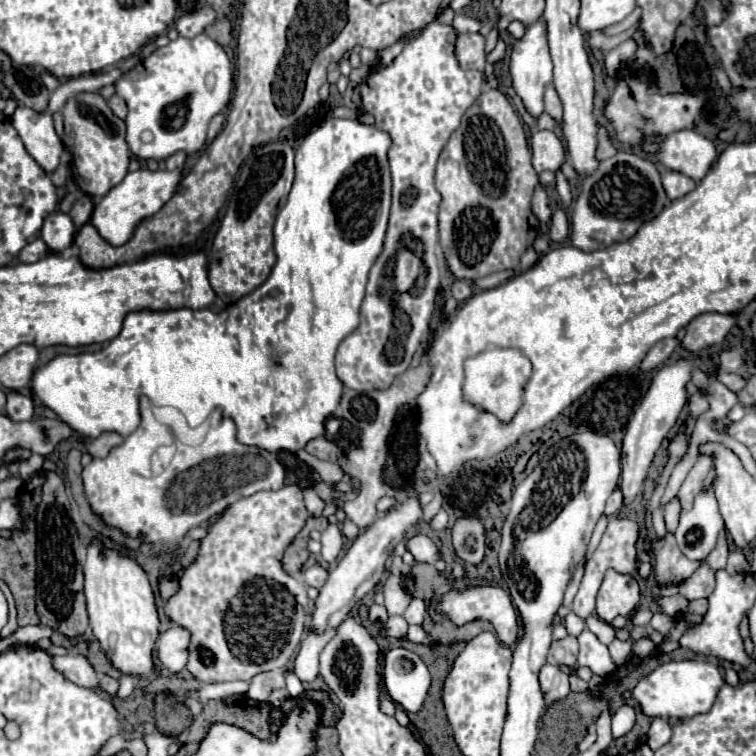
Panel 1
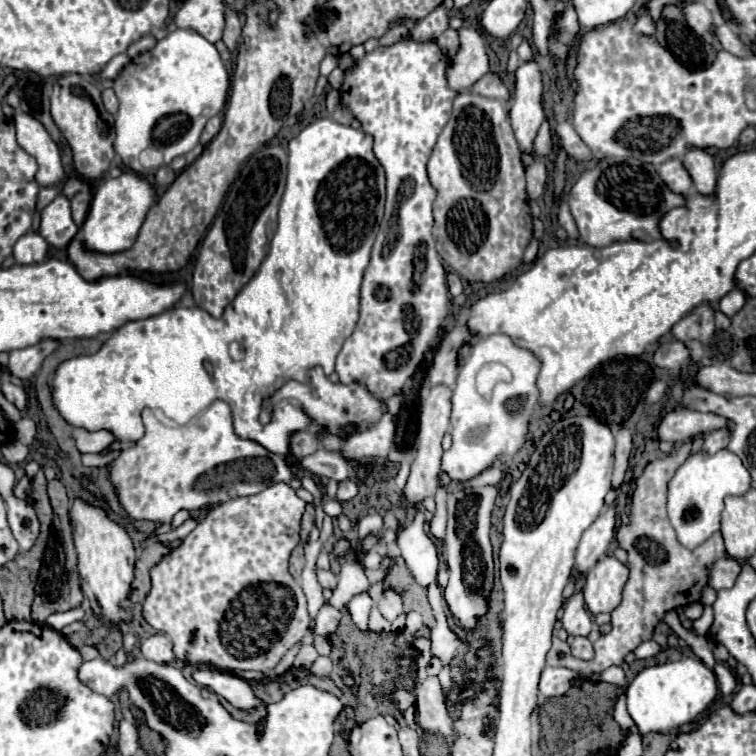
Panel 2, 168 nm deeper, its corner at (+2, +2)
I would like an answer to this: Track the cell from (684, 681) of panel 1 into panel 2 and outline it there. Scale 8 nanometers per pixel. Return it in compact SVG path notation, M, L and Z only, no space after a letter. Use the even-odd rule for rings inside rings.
M690 652L685 653L680 661L642 669L630 687L626 687L628 713L636 721L642 735L652 731L672 731L684 723L694 721L706 711L716 695L718 685L714 671Z

